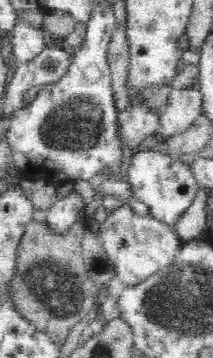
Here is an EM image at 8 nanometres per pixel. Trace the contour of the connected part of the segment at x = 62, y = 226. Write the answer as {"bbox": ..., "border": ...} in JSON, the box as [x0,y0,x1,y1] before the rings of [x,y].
{"bbox":[43,190,85,235],"border":[[[73,190],[72,193],[58,199],[47,210],[46,219],[43,221],[48,225],[48,231],[54,235],[63,235],[78,219],[80,210],[85,206],[80,193]]]}

